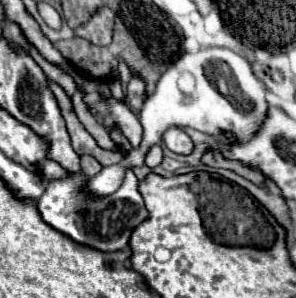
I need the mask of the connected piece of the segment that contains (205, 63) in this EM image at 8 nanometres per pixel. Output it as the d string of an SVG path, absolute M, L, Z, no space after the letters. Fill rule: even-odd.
M204 48L196 54L180 56L160 78L156 92L148 96L140 112L140 124L144 128L142 146L130 150L128 158L102 168L96 176L88 176L84 182L84 192L92 198L106 198L114 194L128 168L144 164L144 156L152 144L158 144L160 136L170 126L190 126L204 134L222 138L222 134L232 134L236 142L244 144L256 136L262 128L262 122L268 116L266 102L266 84L252 72L252 66L240 54L228 48Z

